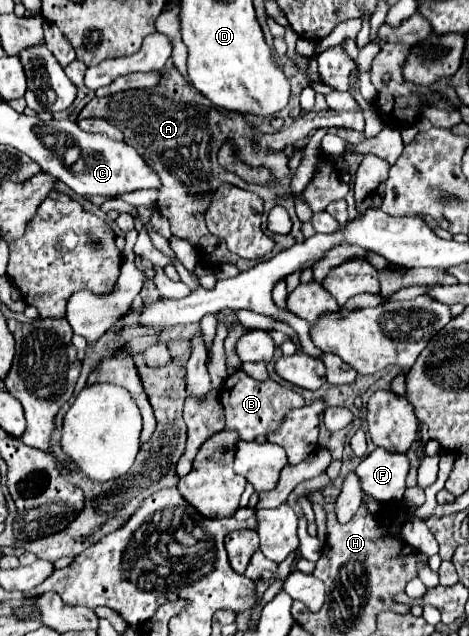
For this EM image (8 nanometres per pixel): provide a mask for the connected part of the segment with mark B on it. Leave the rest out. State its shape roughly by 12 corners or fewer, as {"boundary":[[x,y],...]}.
{"boundary":[[243,369],[221,387],[227,427],[243,441],[277,431],[305,405],[297,391]]}

